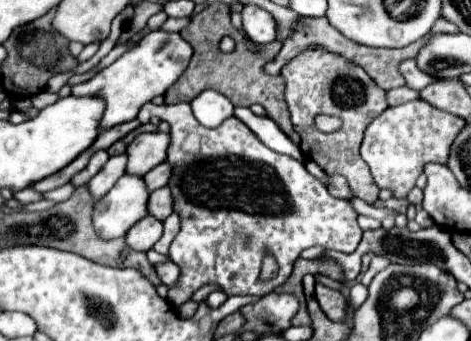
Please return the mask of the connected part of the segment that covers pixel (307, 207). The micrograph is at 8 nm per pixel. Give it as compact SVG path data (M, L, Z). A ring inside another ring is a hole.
M145 103L137 117L141 123L147 123L151 115L171 125L171 147L167 161L173 165L173 177L169 181L169 187L173 193L173 209L181 217L181 233L173 239L169 249L169 257L181 269L179 281L169 287L167 301L173 307L189 301L191 295L207 283L221 285L227 295L267 295L287 281L295 259L303 249L309 249L313 245L323 245L325 249L343 253L353 253L357 249L363 231L357 225L357 213L353 205L345 199L329 195L325 185L317 181L303 163L295 161L289 155L275 153L263 145L259 137L237 117L229 117L223 121L223 125L207 129L193 117L189 103ZM265 253L271 253L279 265L277 277L271 281L259 279L259 269Z

